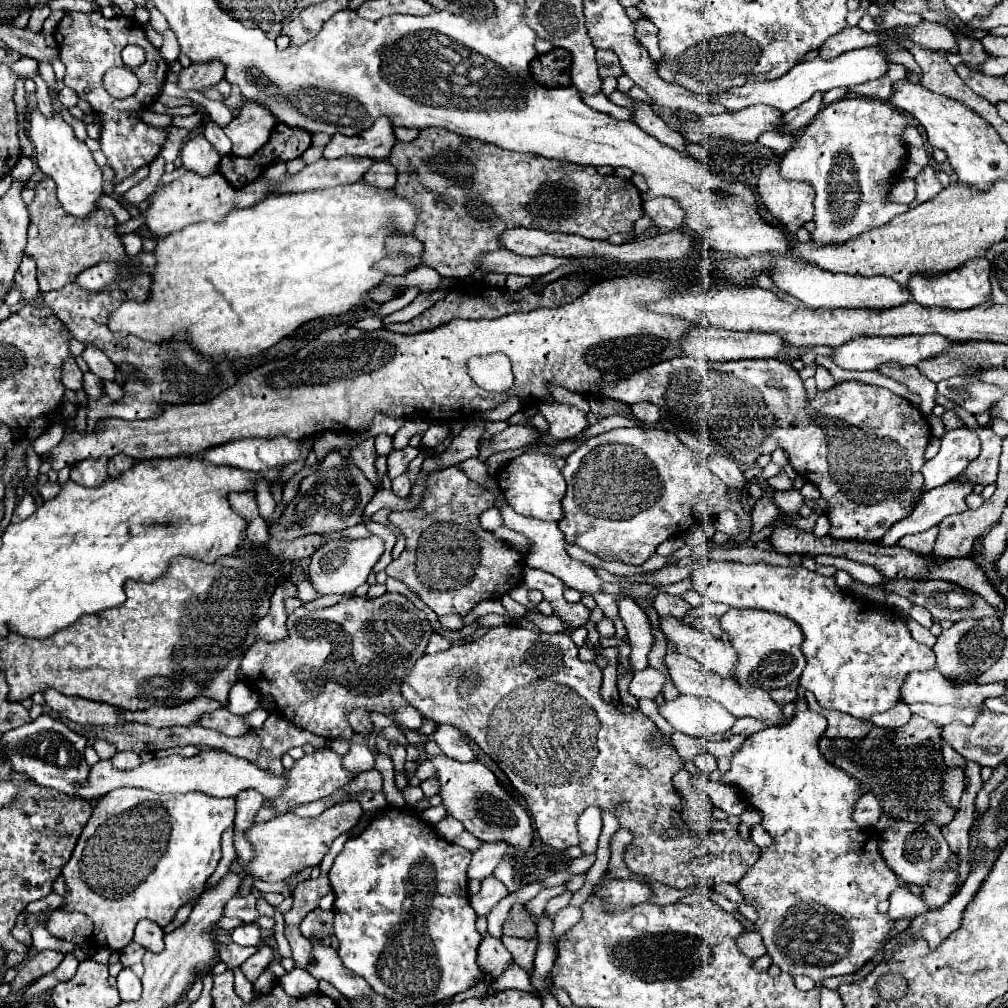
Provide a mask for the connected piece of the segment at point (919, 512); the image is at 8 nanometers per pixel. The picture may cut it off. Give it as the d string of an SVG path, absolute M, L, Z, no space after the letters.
M958 480L946 482L926 494L922 494L920 502L912 510L908 518L898 520L884 538L878 540L880 546L894 546L902 536L924 532L936 526L950 514L960 514L966 510L966 496L972 492L972 484L962 484Z

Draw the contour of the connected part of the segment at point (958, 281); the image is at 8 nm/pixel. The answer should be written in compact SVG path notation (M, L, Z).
M976 258L976 260L966 262L966 266L958 266L958 270L950 270L950 274L938 274L938 276L916 274L908 282L908 290L914 294L916 302L922 306L942 306L942 308L952 308L952 310L966 310L982 302L988 302L986 300L986 296L990 294L988 272L990 272L988 260Z

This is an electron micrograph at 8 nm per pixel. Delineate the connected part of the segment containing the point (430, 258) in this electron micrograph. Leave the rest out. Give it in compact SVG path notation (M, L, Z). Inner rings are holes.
M426 128L420 132L420 136L412 142L396 142L392 152L390 152L390 158L392 166L396 166L398 170L398 182L394 186L396 194L400 198L406 198L410 200L416 208L418 208L418 222L416 222L416 228L414 228L414 236L424 244L424 254L422 254L422 260L426 266L434 268L438 274L442 276L450 276L450 278L466 278L470 276L474 270L476 270L476 258L482 254L482 252L490 252L490 250L500 250L502 244L498 242L498 236L508 230L508 228L518 228L518 226L524 226L524 228L536 228L536 230L546 230L546 232L564 232L564 234L578 234L578 236L584 236L588 240L608 240L612 234L632 234L634 232L634 224L642 218L644 210L642 210L642 198L640 198L640 192L638 188L626 180L626 178L620 178L616 174L612 176L602 176L596 172L594 166L580 166L580 164L570 164L570 162L560 162L560 160L548 160L548 158L542 158L542 156L536 156L536 154L522 154L522 152L510 152L510 150L502 150L498 146L492 146L492 144L486 144L486 142L478 142L478 140L472 140L472 138L464 138L464 136L458 136L454 132L448 132L444 128Z

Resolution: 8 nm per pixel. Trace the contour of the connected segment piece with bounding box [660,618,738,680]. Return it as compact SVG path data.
M660 618L660 630L680 654L694 658L704 668L732 680L730 670L738 662L738 656L728 642L716 640L708 632L700 632L676 618Z

